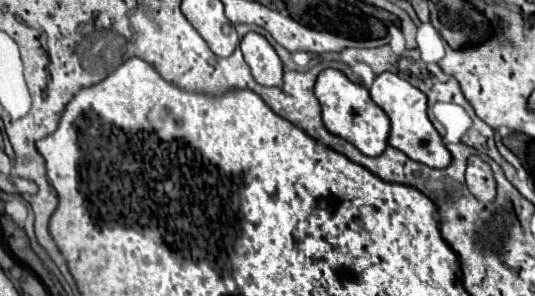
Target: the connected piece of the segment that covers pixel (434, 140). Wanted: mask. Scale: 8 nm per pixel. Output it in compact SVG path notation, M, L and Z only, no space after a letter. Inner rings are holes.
M382 72L374 80L374 84L370 88L370 96L388 114L388 118L392 122L392 130L390 130L390 138L388 138L390 146L398 148L408 158L422 162L430 168L446 168L452 162L450 150L444 146L442 136L438 134L438 130L432 126L430 118L428 118L428 112L426 112L428 96L424 92L414 88L410 82L406 82L398 74Z

